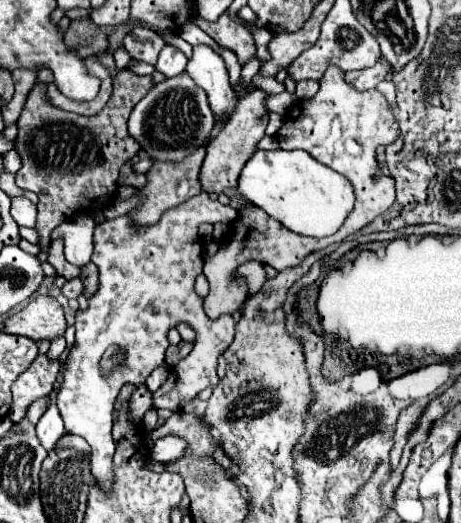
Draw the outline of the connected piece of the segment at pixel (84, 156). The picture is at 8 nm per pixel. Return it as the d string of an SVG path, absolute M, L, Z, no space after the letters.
M105 52L99 54L99 60L113 74L113 94L97 116L83 118L45 104L47 86L37 84L17 120L17 152L23 160L23 168L17 172L17 186L39 196L35 230L41 236L41 250L49 246L49 236L61 222L77 214L95 212L115 196L119 168L141 148L127 132L127 118L135 104L153 88L151 76L137 76L129 70L115 74L115 60Z

